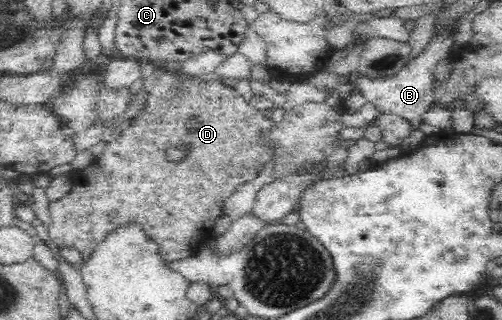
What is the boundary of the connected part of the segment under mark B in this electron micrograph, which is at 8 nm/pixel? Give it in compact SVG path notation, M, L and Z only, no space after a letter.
M458 22L452 23L452 25L447 25L441 30L434 31L426 47L417 56L411 57L408 63L391 77L376 78L360 74L351 81L354 90L366 98L368 103L374 103L381 114L396 114L410 122L414 131L412 131L412 135L405 137L399 145L399 148L405 152L417 149L419 143L427 137L426 133L418 129L418 127L422 122L422 114L428 111L428 108L434 103L434 67L440 61L447 59L448 54L451 53L452 47L456 43L456 38L454 37L458 33L458 25Z

